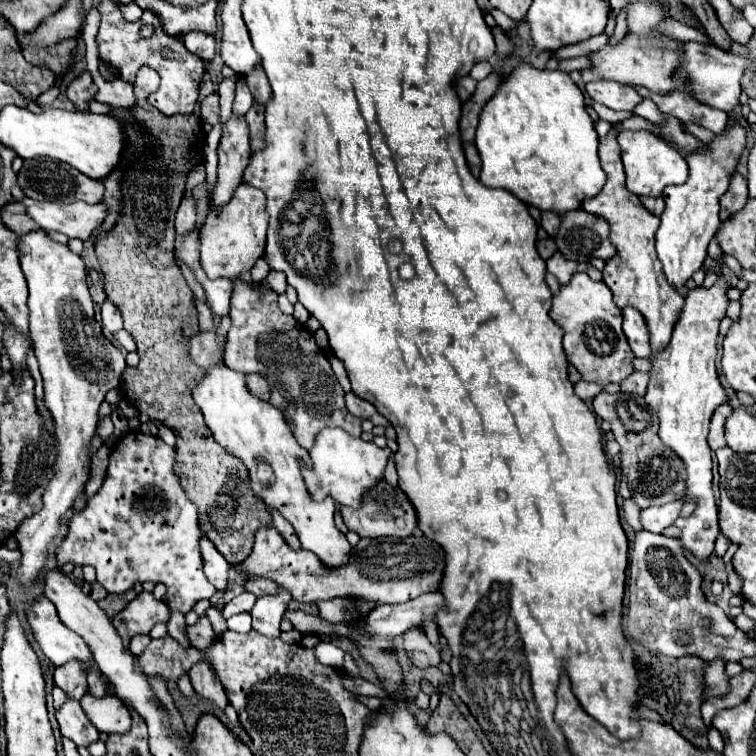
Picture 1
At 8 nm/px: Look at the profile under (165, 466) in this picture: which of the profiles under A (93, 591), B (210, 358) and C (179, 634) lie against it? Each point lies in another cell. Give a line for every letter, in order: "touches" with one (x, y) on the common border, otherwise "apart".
A: touches (102, 586)
B: apart
C: touches (177, 610)

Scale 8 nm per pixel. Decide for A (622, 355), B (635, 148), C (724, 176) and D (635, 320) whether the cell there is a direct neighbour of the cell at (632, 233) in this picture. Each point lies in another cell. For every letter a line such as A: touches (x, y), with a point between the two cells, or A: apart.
A: touches (612, 295)
B: touches (623, 167)
C: touches (659, 259)
D: touches (646, 325)

